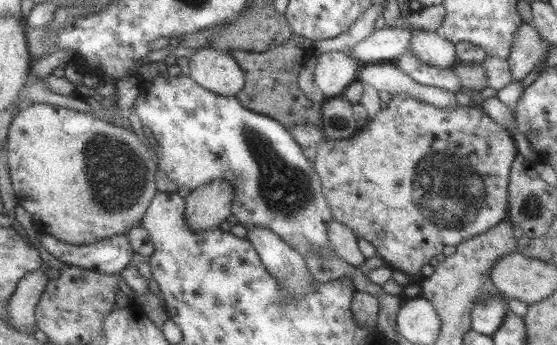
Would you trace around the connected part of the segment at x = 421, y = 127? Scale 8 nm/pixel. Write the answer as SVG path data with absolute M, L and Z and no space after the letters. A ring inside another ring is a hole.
M394 94L390 101L387 103L388 106L386 108L382 108L380 112L375 114L375 117L372 119L368 119L368 122L358 128L354 135L350 136L347 140L332 140L327 139L320 147L318 147L316 158L314 162L312 162L312 166L315 168L319 179L321 180L322 185L322 194L324 194L324 198L326 198L327 206L330 208L330 213L332 213L332 219L341 222L344 226L352 229L356 237L362 237L364 240L370 242L370 244L375 248L375 252L377 256L380 256L384 260L384 262L390 266L392 269L396 271L400 271L407 276L416 276L416 274L420 274L420 268L424 266L424 264L428 264L428 260L432 258L432 256L436 256L438 253L442 253L442 248L444 246L456 246L460 244L460 242L465 241L467 238L473 237L477 234L482 234L485 230L488 230L490 227L493 227L497 222L500 222L502 219L507 216L507 184L509 181L509 168L511 167L512 161L516 156L517 150L514 145L514 141L512 141L510 132L506 131L502 126L498 126L496 122L493 122L490 117L478 105L470 105L470 106L456 106L452 107L452 109L440 109L430 104L425 104L422 102L418 102L414 98L408 98L408 96L404 96L404 94Z

